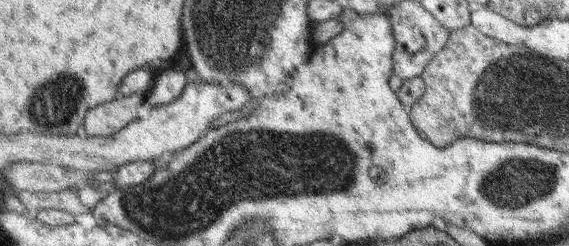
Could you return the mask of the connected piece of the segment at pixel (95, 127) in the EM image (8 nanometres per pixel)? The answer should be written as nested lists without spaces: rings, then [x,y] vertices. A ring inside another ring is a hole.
[[[130,95],[113,99],[98,107],[88,109],[84,129],[88,136],[107,138],[117,134],[130,122],[138,120],[138,107],[145,102],[144,95]]]

